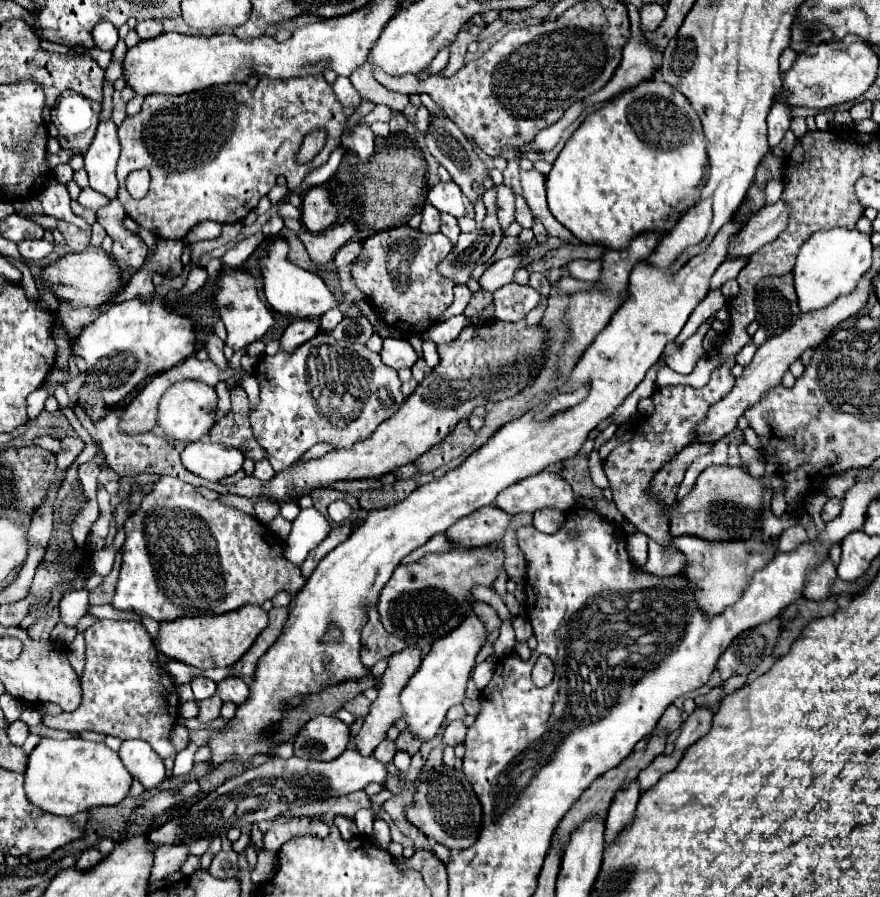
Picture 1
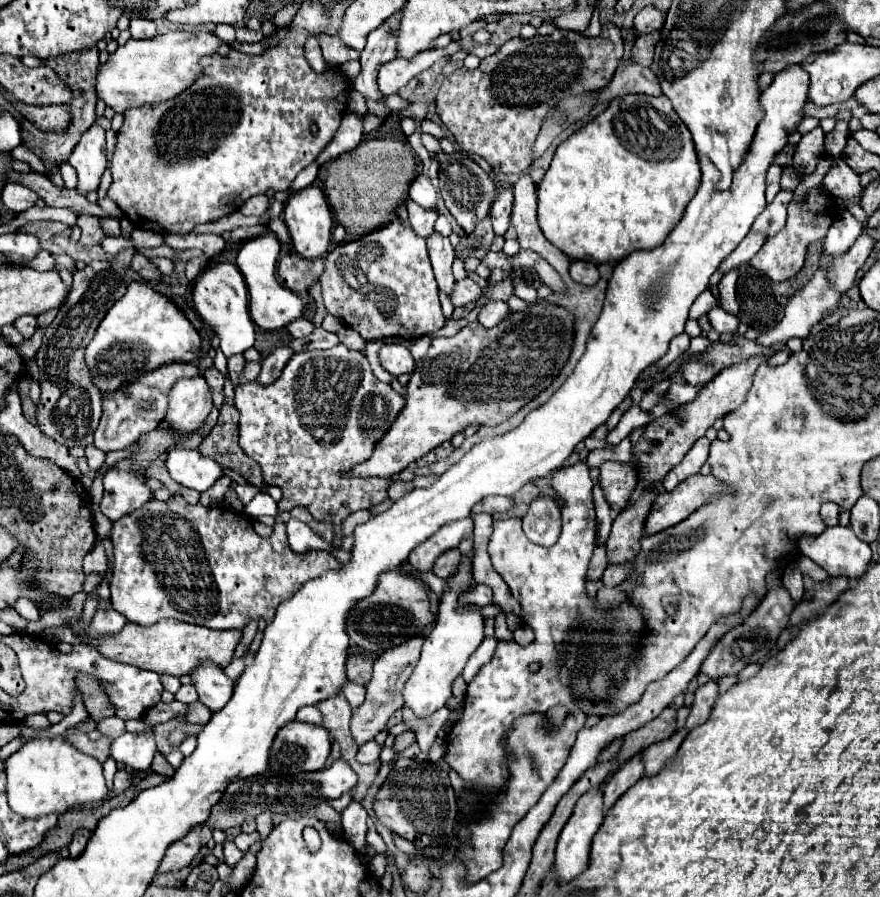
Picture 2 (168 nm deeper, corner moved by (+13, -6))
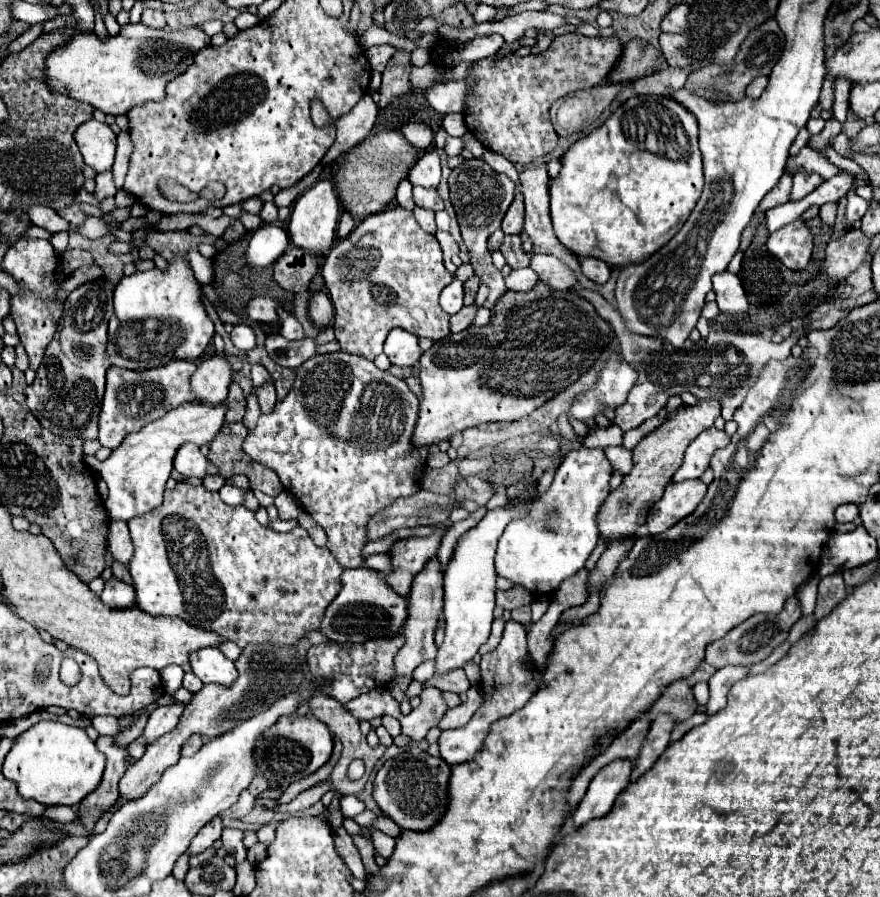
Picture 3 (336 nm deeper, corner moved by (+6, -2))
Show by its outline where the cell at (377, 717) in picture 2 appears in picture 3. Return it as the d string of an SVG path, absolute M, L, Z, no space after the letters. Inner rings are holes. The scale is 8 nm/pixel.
M436 556L430 558L428 566L424 566L424 570L414 576L412 590L410 590L410 596L408 596L408 602L410 602L408 620L406 620L406 628L404 628L406 644L400 648L400 652L394 658L396 676L412 674L418 664L422 664L424 660L432 660L436 656L434 630L436 630L436 622L438 622L438 618L442 614L442 608L444 608L442 580L444 580L444 572L442 572L442 566L438 566L438 558Z

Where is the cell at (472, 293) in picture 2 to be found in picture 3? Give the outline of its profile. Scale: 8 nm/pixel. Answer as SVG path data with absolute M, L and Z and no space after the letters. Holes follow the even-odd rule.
M454 280L452 284L448 284L442 294L440 294L440 306L446 314L456 314L462 308L462 282Z

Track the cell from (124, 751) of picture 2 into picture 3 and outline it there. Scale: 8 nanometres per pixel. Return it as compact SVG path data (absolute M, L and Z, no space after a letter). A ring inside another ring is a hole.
M174 702L170 706L158 706L150 714L148 724L144 728L144 734L142 734L148 740L148 744L154 742L156 738L160 738L162 734L174 730L176 724L178 724L178 720L180 720L180 716L182 716L184 708L186 708L186 704L182 704L182 702Z

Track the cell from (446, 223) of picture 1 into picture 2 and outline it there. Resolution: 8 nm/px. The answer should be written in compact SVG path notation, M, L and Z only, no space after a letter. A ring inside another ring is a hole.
M433 232L427 238L427 250L439 290L445 292L447 296L451 296L451 290L455 286L452 272L455 256L453 256L453 246L451 246L449 238L441 236L439 232Z

